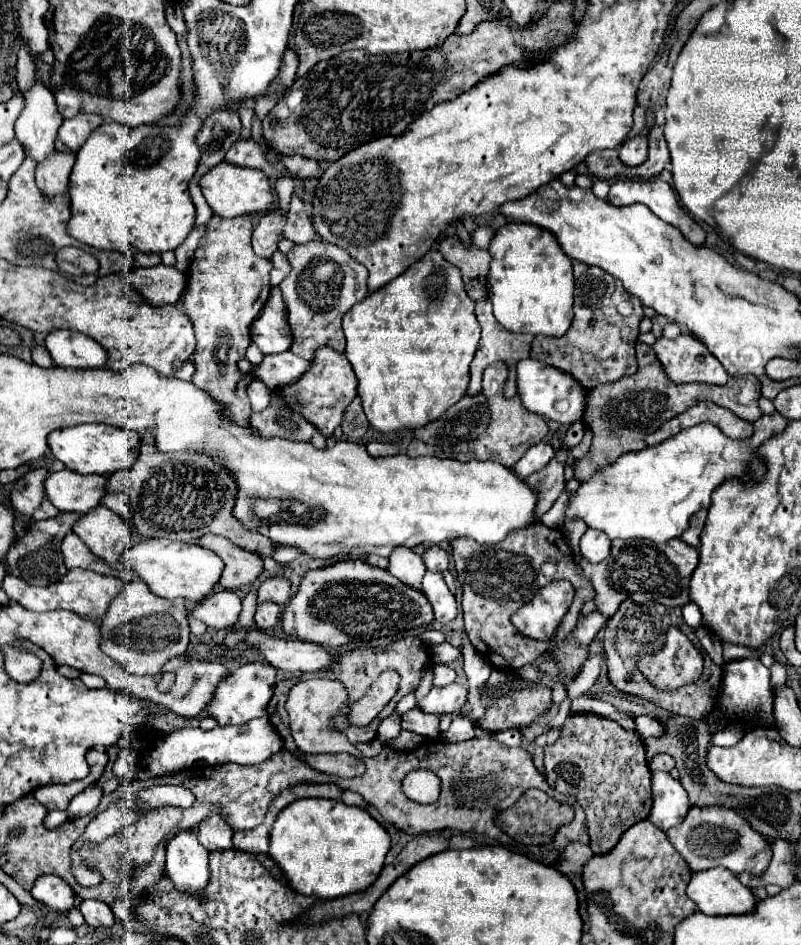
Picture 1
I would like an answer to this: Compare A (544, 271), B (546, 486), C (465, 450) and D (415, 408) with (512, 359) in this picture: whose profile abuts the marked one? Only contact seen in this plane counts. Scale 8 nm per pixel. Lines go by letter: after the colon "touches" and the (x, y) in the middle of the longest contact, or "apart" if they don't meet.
A: touches (502, 325)
B: apart
C: touches (505, 380)
D: touches (476, 349)

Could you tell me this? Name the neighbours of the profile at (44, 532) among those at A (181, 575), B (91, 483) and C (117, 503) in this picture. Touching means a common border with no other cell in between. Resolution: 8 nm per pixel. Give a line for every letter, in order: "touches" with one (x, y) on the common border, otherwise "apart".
A: apart
B: touches (72, 511)
C: apart

